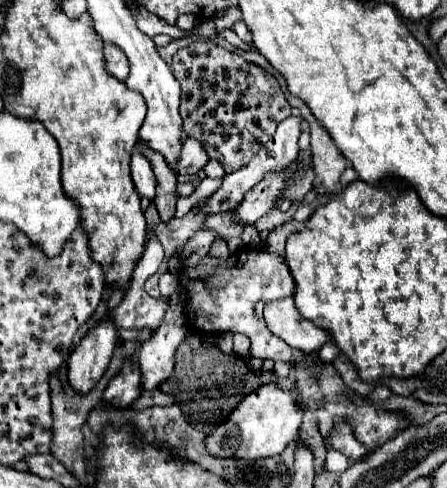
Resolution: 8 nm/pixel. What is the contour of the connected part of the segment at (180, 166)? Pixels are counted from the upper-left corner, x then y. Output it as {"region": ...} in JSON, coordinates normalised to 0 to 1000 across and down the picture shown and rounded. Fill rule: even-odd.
{"region":[[[414,285],[409,301],[405,301],[405,322],[396,330],[396,350],[400,355],[418,350],[418,359],[432,359],[432,355],[450,350],[463,330],[468,330],[468,322],[463,322],[454,297],[445,289]]]}

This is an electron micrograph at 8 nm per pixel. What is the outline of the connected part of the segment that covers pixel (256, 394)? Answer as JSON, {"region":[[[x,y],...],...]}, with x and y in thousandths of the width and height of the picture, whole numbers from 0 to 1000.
{"region":[[[593,785],[557,805],[526,842],[463,891],[463,916],[490,936],[579,941],[629,928],[651,904],[660,904],[678,863],[678,834],[664,822],[660,797],[629,797],[620,785]]]}

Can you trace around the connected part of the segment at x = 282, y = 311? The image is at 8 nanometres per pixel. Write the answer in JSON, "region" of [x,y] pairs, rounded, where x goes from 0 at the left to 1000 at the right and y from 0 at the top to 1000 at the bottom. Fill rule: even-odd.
{"region":[[[655,609],[593,625],[593,658],[606,682],[629,691],[642,707],[682,723],[714,719],[732,703],[732,678],[678,654],[655,621]]]}

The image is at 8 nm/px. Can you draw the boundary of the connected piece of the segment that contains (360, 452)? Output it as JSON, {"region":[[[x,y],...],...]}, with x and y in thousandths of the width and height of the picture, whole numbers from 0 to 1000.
{"region":[[[749,867],[749,879],[740,887],[740,912],[763,924],[772,936],[803,945],[812,941],[826,924],[794,900],[790,879],[781,875],[781,867]]]}

